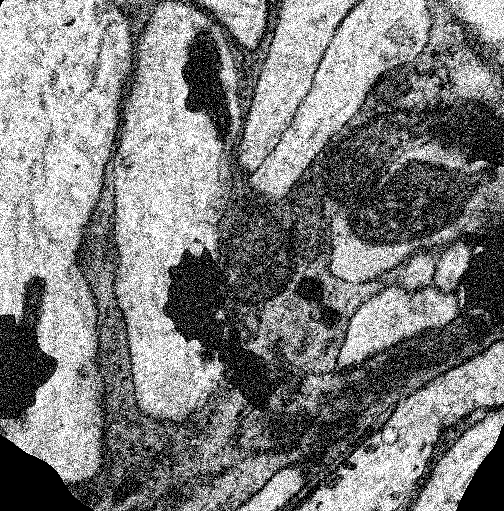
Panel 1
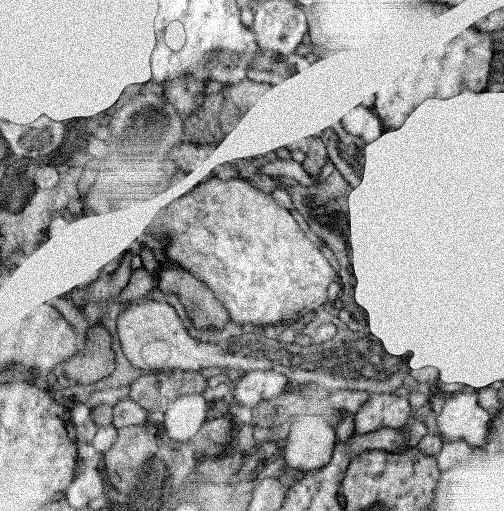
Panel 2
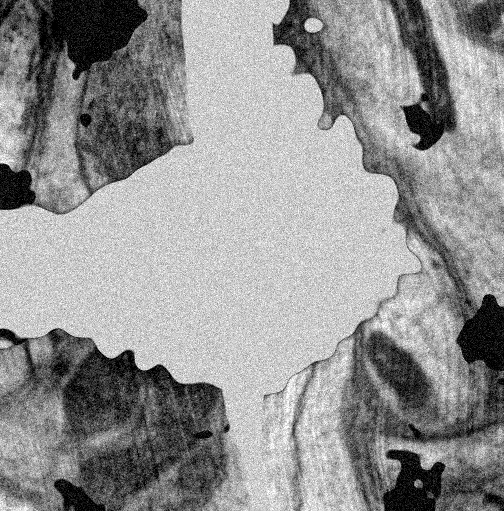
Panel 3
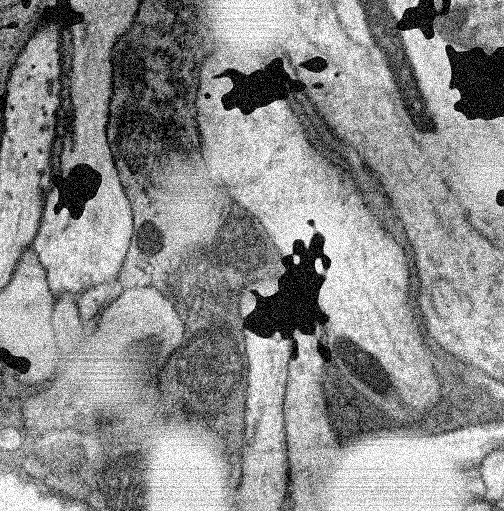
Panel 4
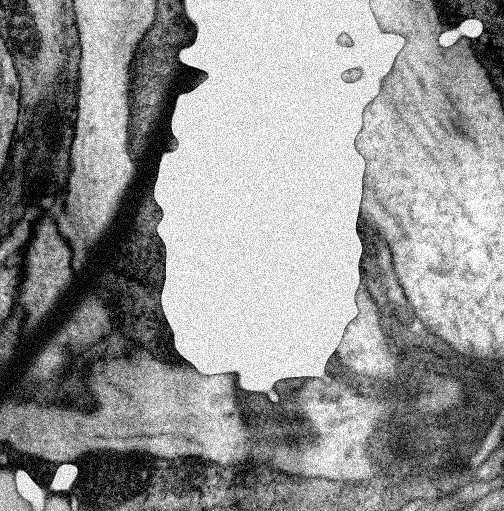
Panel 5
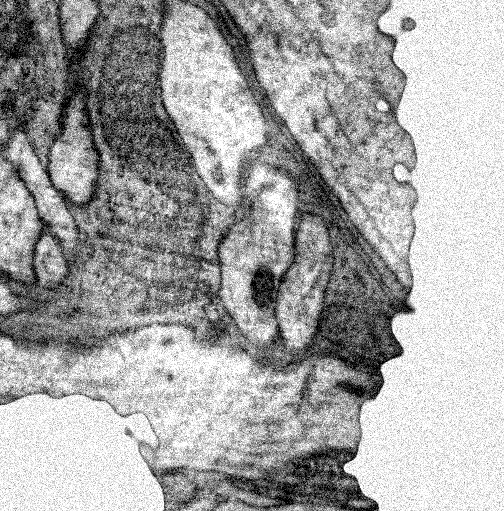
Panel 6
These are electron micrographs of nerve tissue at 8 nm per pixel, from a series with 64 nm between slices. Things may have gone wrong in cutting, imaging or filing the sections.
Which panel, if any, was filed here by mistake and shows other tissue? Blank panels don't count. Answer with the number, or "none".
2

